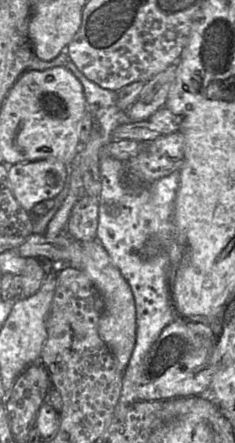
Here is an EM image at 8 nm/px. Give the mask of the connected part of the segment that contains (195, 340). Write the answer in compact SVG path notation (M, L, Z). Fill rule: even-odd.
M174 320L161 332L143 359L138 400L157 401L174 397L205 395L218 369L216 340L207 326Z

